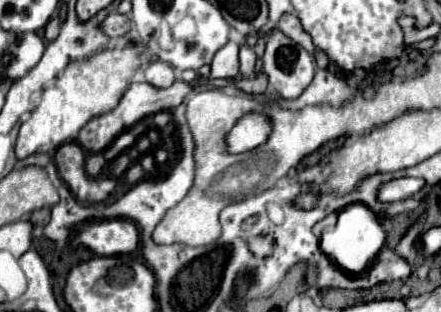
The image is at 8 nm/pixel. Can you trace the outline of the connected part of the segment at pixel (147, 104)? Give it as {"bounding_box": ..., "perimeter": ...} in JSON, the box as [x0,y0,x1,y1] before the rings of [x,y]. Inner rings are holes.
{"bounding_box":[78,80,192,152],"perimeter":[[[176,80],[170,88],[166,90],[158,90],[154,86],[150,86],[148,82],[142,82],[142,84],[130,84],[124,92],[124,96],[120,98],[118,106],[102,116],[96,116],[92,118],[78,134],[78,140],[82,144],[84,150],[88,152],[104,152],[122,132],[126,132],[130,126],[134,126],[138,120],[142,120],[144,116],[150,116],[150,114],[158,114],[158,112],[164,112],[164,110],[172,110],[176,108],[178,104],[182,104],[182,100],[192,92],[192,86],[188,82],[182,82],[182,80]]]}

